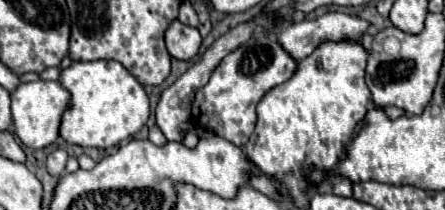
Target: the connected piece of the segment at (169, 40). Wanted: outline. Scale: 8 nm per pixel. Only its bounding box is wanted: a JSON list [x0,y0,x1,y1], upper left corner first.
[165,21,201,61]

